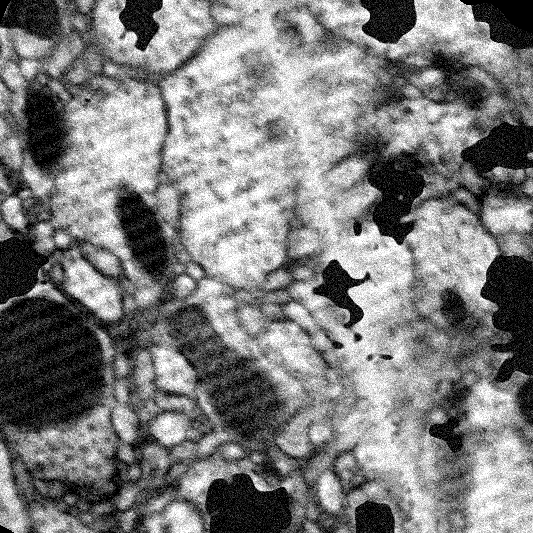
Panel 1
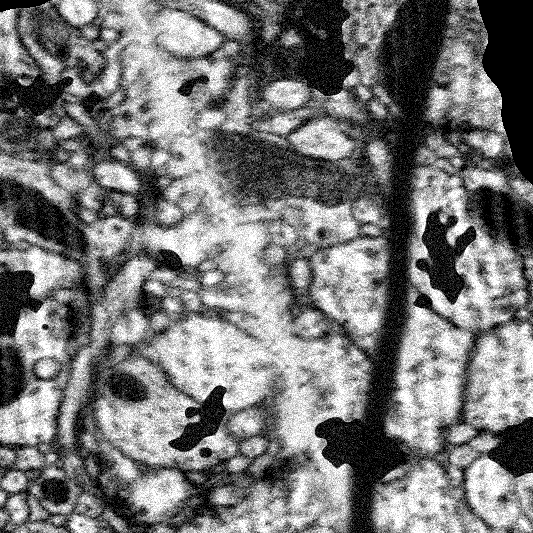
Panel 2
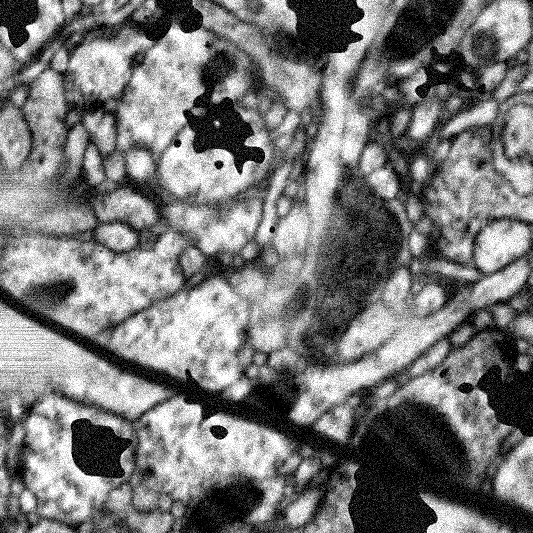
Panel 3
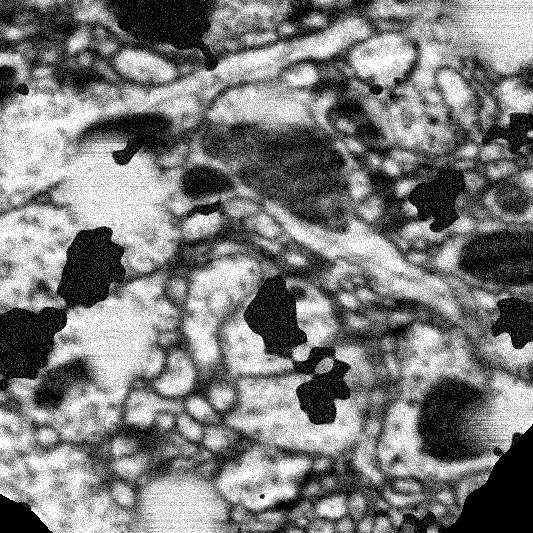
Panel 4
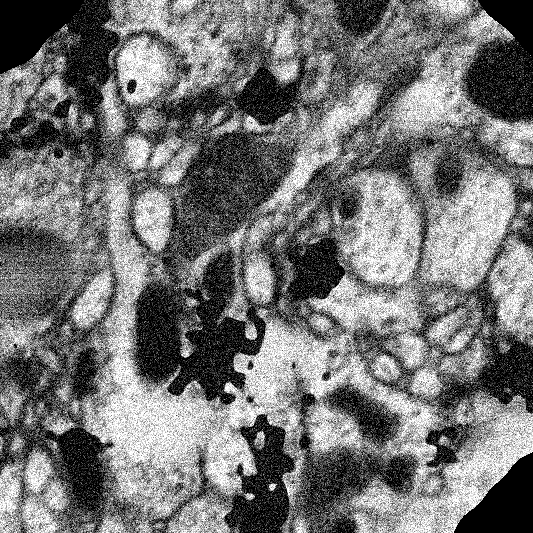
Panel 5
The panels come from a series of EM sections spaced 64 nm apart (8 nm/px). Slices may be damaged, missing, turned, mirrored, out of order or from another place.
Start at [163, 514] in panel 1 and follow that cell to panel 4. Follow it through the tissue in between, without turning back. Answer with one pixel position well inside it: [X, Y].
[383, 61]

